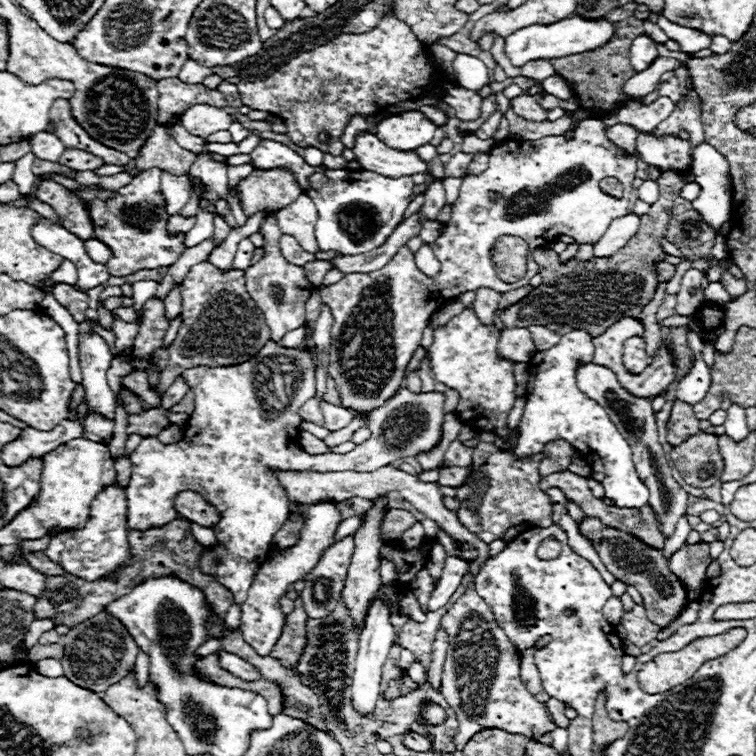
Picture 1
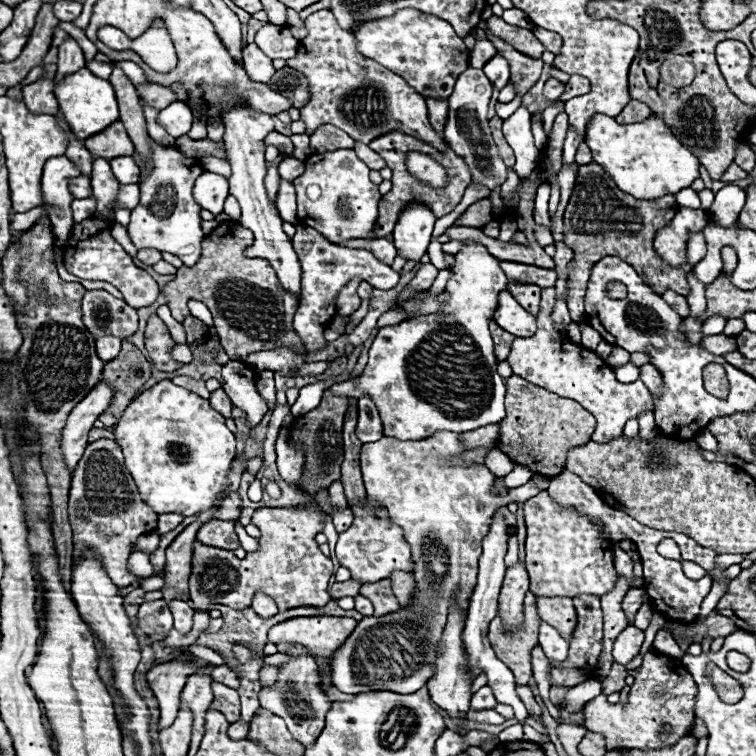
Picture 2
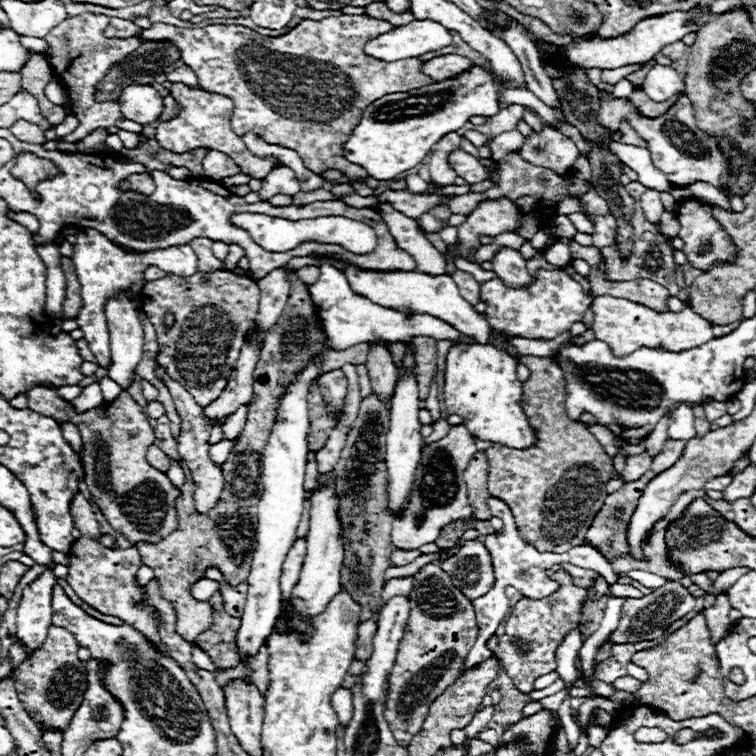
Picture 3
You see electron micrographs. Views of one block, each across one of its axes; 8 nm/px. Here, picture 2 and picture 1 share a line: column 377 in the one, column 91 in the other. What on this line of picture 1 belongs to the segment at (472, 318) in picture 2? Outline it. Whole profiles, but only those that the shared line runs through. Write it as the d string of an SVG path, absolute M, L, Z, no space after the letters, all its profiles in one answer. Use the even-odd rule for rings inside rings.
M96 334L80 336L78 346L80 368L82 368L82 386L86 390L86 402L104 418L114 418L114 394L106 382L106 370L114 358L106 342Z

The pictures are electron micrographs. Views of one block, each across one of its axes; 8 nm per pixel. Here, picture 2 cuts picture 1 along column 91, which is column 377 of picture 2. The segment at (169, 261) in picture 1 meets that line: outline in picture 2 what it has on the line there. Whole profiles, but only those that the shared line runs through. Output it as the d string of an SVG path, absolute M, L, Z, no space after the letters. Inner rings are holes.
M348 148L308 156L304 174L294 180L300 222L316 228L330 242L364 238L370 234L374 228L374 218L378 218L376 210L382 196L378 186L370 182L368 172L370 168L354 154L354 150Z

